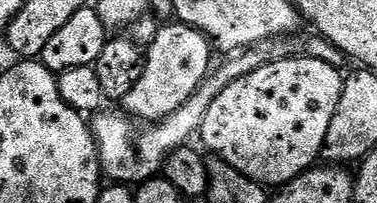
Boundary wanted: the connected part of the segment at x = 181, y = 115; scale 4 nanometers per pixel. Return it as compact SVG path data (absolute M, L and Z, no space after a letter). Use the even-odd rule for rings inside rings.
M309 33L310 35L295 34L293 37L269 39L259 43L256 47L243 49L231 54L227 63L222 63L213 68L198 92L190 98L176 113L172 113L160 123L148 123L139 121L121 110L103 109L93 116L92 130L94 140L98 146L98 160L102 166L102 174L107 180L121 185L141 185L155 178L165 168L167 157L176 149L187 146L190 138L197 136L202 130L204 113L208 113L208 105L232 85L232 81L240 81L240 77L248 77L256 69L260 69L269 63L275 63L281 59L311 59L312 61L324 61L324 65L345 68L348 57L336 45L329 43L323 35Z

